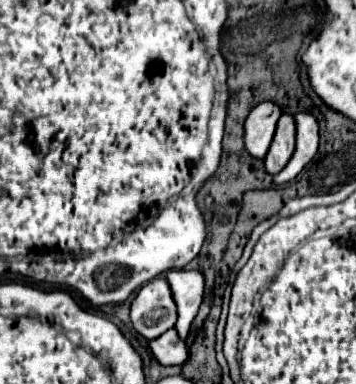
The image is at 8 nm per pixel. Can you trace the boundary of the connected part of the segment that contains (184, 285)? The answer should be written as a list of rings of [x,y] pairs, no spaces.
[[[174,269],[174,271],[168,271],[166,279],[174,289],[174,301],[178,305],[176,329],[178,329],[178,335],[186,339],[190,325],[198,315],[198,309],[204,299],[204,273],[198,269],[192,269],[192,271]]]

